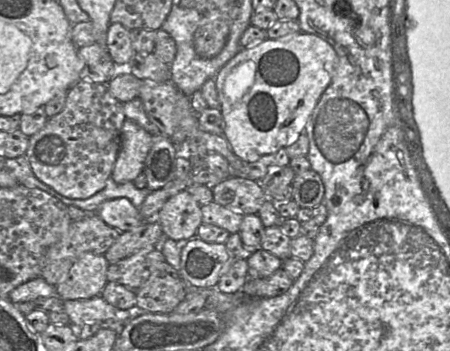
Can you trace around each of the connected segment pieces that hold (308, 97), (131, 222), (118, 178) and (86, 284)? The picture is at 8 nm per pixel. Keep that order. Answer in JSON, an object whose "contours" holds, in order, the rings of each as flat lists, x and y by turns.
{"contours":[[[298,32,288,34,278,39,266,38,258,44,251,45,247,48,241,48,216,74,214,80,216,84,217,94,220,101,220,111,224,120,223,136,227,139,233,153,245,162,257,161,263,155,277,152,293,144,301,133,305,133,306,123,313,112,318,100,330,84,334,69,337,63,337,55,333,47,321,37,306,33]],[[125,197,104,201,97,209,96,214,107,225,116,228,119,232,132,230,146,221,138,208]],[[125,119,121,132,121,146,111,178,118,184,134,179,143,171,153,136,136,122]],[[83,254,56,286,57,295,63,301,84,300,101,295,108,283,108,264,104,255]]]}

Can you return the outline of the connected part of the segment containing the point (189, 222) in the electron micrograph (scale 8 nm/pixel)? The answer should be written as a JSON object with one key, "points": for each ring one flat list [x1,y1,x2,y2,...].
{"points":[[188,191,170,197,156,215,164,237,190,240,196,237,202,224,201,206]]}

